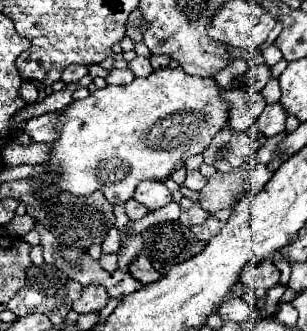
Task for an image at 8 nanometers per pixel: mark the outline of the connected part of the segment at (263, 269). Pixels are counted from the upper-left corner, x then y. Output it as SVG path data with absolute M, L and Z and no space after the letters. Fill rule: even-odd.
M273 260L265 262L249 262L241 272L241 282L245 282L251 288L265 288L269 290L273 284L279 282L279 272L273 264Z

